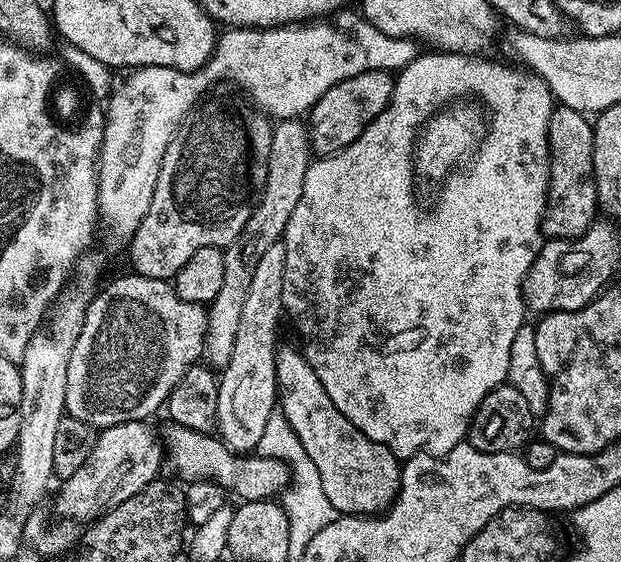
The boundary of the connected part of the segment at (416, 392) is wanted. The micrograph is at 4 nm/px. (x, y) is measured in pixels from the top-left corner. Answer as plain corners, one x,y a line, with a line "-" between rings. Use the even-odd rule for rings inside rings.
429,50
429,51
426,51
426,53
427,53
427,54
426,54
426,56
425,56
425,53
424,53
424,54
418,54
418,55
417,55
417,56
416,56
416,57
415,57
415,59
414,59
414,60
413,60
413,61
412,61
412,62
411,62
411,63
409,63
409,65
407,65
407,67
406,67
406,68
402,68
402,69
400,69
400,71
398,71
398,72
397,72
397,73
396,73
396,76
395,76
395,79
394,79
394,81
393,81
393,93
392,93
392,94
391,94
391,98
390,98
390,99
389,99
389,105
388,105
388,106
387,106
387,107
386,107
386,108
385,108
385,109
384,109
384,110
383,110
383,114
379,114
379,115
378,115
378,116
377,116
377,117
376,117
376,118
375,118
375,119
373,119
373,121
372,121
372,122
370,122
370,123
369,123
369,124
368,124
368,126
367,126
367,127
366,127
366,128
365,128
365,129
364,129
364,130
363,130
363,134
362,134
362,135
361,135
361,136
360,136
360,137
359,137
359,138
355,138
355,142
351,142
351,146
347,146
347,147
346,147
346,148
344,148
344,149
343,149
343,150
339,150
339,151
338,151
338,152
336,152
336,153
335,153
335,154
331,154
331,155
330,155
330,156
323,156
323,157
320,157
320,158
317,158
317,159
314,159
314,160
313,160
313,161
312,161
312,163
310,163
310,166
309,166
309,169
308,169
308,170
307,170
307,178
303,178
303,198
299,198
299,206
295,206
295,214
291,214
291,218
290,218
290,219
289,219
289,221
288,221
288,222
287,222
287,226
286,226
286,227
285,227
285,234
284,234
284,237
283,237
283,239
284,239
284,242
285,242
285,249
286,249
286,250
287,250
287,270
286,270
286,271
285,271
285,273
284,273
284,274
283,274
283,302
284,302
284,303
285,303
285,312
286,312
286,313
288,313
288,315
290,315
290,314
291,314
291,315
293,315
293,316
294,316
294,318
295,318
295,319
297,319
297,332
298,332
298,334
299,334
299,335
301,335
301,344
302,344
302,346
301,346
301,345
300,345
300,347
301,347
301,348
302,348
302,349
303,349
303,358
304,358
304,359
305,359
305,361
307,361
307,362
308,362
308,363
309,363
309,368
310,368
310,369
311,369
311,370
315,370
315,374
316,374
316,375
317,375
317,377
318,377
318,378
319,378
319,382
323,382
323,390
324,390
324,391
325,391
325,393
326,393
326,394
327,394
327,398
331,398
331,402
332,402
332,403
333,403
333,407
335,407
335,408
338,408
338,409
339,409
339,411
341,411
341,414
342,414
342,416
346,416
346,417
347,417
347,418
348,418
348,420
349,420
349,422
350,422
350,424
353,424
353,425
355,425
355,427
356,427
356,428
357,428
357,430
358,430
358,432
361,432
361,433
362,433
362,434
364,434
364,436
365,436
365,439
366,439
366,440
374,440
374,441
375,441
375,442
379,442
379,443
380,443
380,444
381,444
381,447
383,447
383,448
386,448
386,450
388,450
388,451
389,451
389,454
390,454
390,456
395,456
395,457
398,457
398,458
408,458
408,457
411,457
411,456
415,456
415,455
417,455
417,453
419,453
419,452
426,452
426,453
427,453
427,454
431,454
431,455
432,455
432,456
446,456
446,455
447,455
447,453
448,453
448,452
450,452
450,450
451,450
451,449
453,449
453,448
454,448
454,447
455,447
455,445
456,445
456,444
460,444
460,443
462,443
462,441
464,441
464,440
465,440
465,439
466,439
466,436
467,436
467,433
468,433
468,431
469,431
469,420
470,420
470,419
471,419
471,417
473,417
473,415
474,415
474,414
475,414
475,410
476,410
476,409
477,409
477,407
478,407
478,406
479,406
479,402
483,402
483,398
484,398
484,397
485,397
485,395
486,395
486,394
487,394
487,393
489,393
489,392
490,392
490,391
491,391
491,390
495,390
495,389
496,389
496,388
497,388
497,387
498,387
498,386
500,386
500,384
504,384
504,383
506,383
506,381
508,381
508,378
509,378
509,363
510,363
510,362
511,362
511,342
515,342
515,334
516,334
516,333
517,333
517,331
518,331
518,330
520,330
520,328
522,328
522,326
523,326
523,325
524,325
524,324
525,324
525,323
526,323
526,320
525,320
525,316
526,316
526,317
527,317
527,309
526,309
526,306
525,306
525,295
524,295
524,294
523,294
523,282
524,282
524,281
525,281
525,275
526,275
526,274
527,274
527,270
531,270
531,266
532,266
532,265
533,265
533,263
534,263
534,262
535,262
535,258
536,258
536,257
537,257
537,255
538,255
538,254
539,254
539,250
540,250
540,249
541,249
541,245
542,245
542,243
543,243
543,237
542,237
542,235
541,235
541,219
542,219
542,218
543,218
543,214
544,214
544,213
545,213
545,199
546,199
546,198
547,198
547,194
548,194
548,193
549,193
549,135
548,135
548,134
547,134
547,126
548,126
548,125
549,125
549,123
550,123
550,122
551,122
551,114
552,114
552,113
553,113
553,109
554,109
554,107
555,107
555,101
554,101
554,99
553,99
553,95
552,95
552,94
551,94
551,90
550,90
550,89
549,89
549,87
548,87
548,86
547,86
547,82
543,82
543,78
539,78
539,77
538,77
538,76
537,76
537,75
535,75
535,73
533,73
533,72
530,72
530,71
528,71
528,70
522,70
522,69
521,69
521,68
520,68
520,67
517,67
517,68
518,68
518,69
517,69
517,68
508,68
508,66
507,66
507,65
505,65
505,64
492,64
492,62
491,62
491,61
489,61
489,60
481,60
481,59
485,59
485,58
482,58
482,57
481,57
481,56
480,56
480,55
477,55
477,54
474,54
474,55
472,55
472,56
463,56
463,55
461,55
461,53
460,53
460,52
443,52
443,51
440,51
440,50

